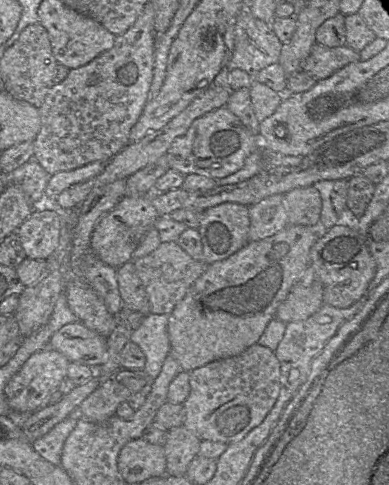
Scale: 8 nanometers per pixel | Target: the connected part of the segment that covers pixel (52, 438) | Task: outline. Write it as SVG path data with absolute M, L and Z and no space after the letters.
M71 414L57 423L44 436L32 443L35 451L49 462L60 465L65 440L74 429L79 417L81 416L78 414Z

